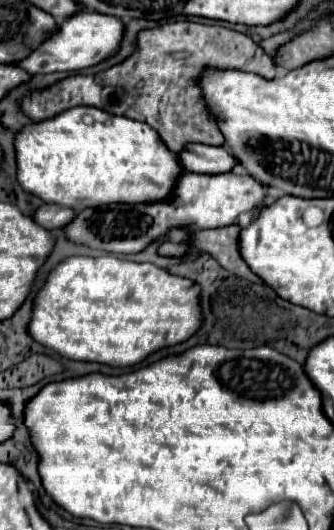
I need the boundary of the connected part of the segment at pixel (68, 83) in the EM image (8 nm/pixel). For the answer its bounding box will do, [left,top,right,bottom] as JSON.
[20,20,276,152]

